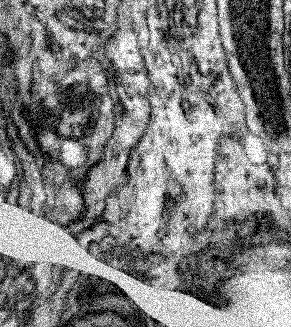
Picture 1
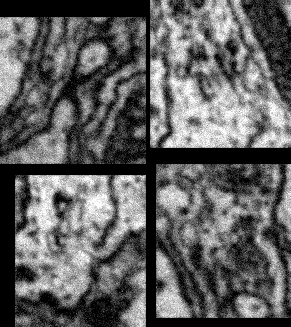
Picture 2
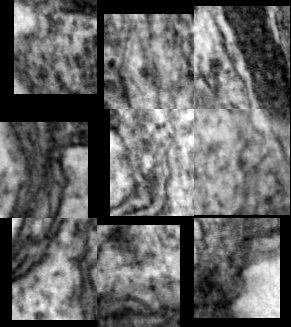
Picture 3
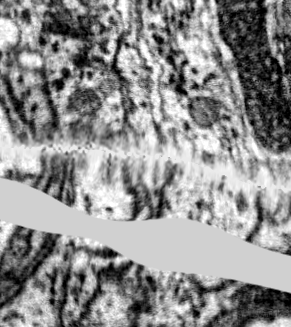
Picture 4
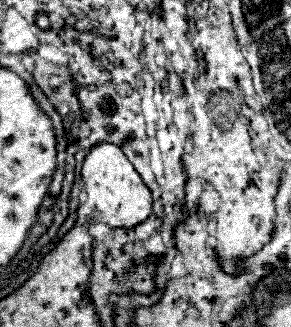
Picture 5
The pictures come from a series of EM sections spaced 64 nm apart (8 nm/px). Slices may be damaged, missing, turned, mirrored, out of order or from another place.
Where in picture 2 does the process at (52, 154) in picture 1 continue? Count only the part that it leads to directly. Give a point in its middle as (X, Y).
(254, 311)

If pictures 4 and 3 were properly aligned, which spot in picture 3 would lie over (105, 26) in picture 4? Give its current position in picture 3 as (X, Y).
(116, 26)

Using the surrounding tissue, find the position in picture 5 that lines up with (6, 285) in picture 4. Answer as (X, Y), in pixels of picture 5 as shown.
(25, 265)

